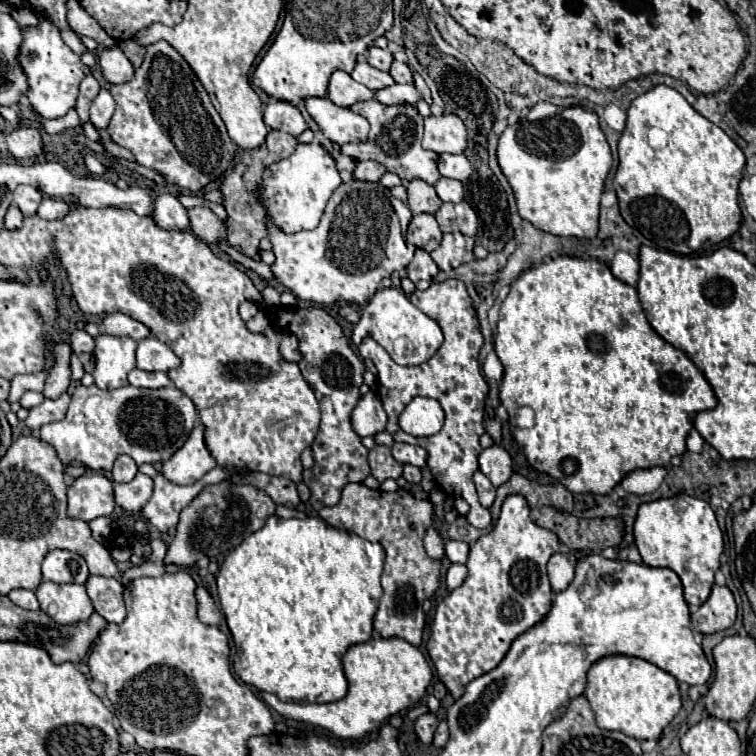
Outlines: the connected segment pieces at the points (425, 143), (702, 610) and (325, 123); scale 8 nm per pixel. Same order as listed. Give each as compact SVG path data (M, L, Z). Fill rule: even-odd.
M456 114L424 118L422 148L436 154L462 154L468 146L468 132Z
M714 584L710 598L692 612L692 630L702 634L714 634L730 628L736 620L736 602L726 586Z
M306 98L306 110L320 126L322 134L334 144L364 142L368 138L370 124L350 108L340 108L328 98Z

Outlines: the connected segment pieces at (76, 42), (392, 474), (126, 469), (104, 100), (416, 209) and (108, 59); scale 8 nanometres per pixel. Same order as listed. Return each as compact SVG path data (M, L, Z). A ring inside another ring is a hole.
M60 30L60 36L62 36L62 40L64 40L76 54L84 54L84 52L86 52L86 48L82 46L78 34L74 34L72 30Z
M374 446L368 454L368 464L372 468L372 476L378 482L384 482L386 478L400 478L402 476L402 464L394 460L388 446Z
M122 454L122 456L118 456L116 462L114 462L112 480L114 480L114 482L130 482L130 480L136 476L136 472L138 472L136 462L134 462L130 456Z
M102 88L100 94L90 104L90 122L98 130L102 130L102 128L108 126L112 114L114 114L114 98L112 98L108 88Z
M412 180L408 186L408 206L412 214L422 214L422 212L434 214L442 206L442 200L438 198L434 186L422 180Z
M104 48L98 54L98 66L102 70L102 76L110 84L124 84L134 76L132 62L124 56L120 48Z

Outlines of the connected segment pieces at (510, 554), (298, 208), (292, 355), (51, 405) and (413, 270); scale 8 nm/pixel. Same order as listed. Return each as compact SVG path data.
M520 494L506 496L500 510L500 518L494 524L494 528L488 534L480 536L476 544L470 548L470 554L466 560L468 576L464 584L452 590L438 604L436 616L432 622L432 632L426 644L428 656L436 668L436 674L446 684L454 700L458 700L464 694L468 682L496 668L504 660L510 644L520 634L524 634L526 630L530 630L532 626L540 624L546 618L552 606L552 588L546 576L546 564L548 564L548 558L556 552L560 552L558 536L552 530L540 528L530 518L530 508L526 498Z
M298 144L292 156L266 166L264 170L264 204L274 226L286 234L314 230L320 224L326 202L342 184L332 156L320 144Z
M294 334L284 336L284 340L280 344L280 352L290 362L300 362L302 360L302 352L298 350L298 338Z
M62 394L58 400L44 400L40 406L36 406L36 408L30 410L30 414L24 420L24 424L30 430L38 430L44 424L58 422L58 420L62 420L66 416L68 404L70 404L70 396L68 394Z
M416 250L414 254L414 262L410 262L410 266L406 268L406 276L416 284L418 280L432 280L438 274L438 266L432 260L432 256L426 250Z

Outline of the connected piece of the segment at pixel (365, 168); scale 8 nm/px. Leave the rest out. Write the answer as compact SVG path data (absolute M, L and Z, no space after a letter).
M356 162L354 178L356 180L366 180L366 182L380 182L380 178L386 174L386 168L378 162Z

